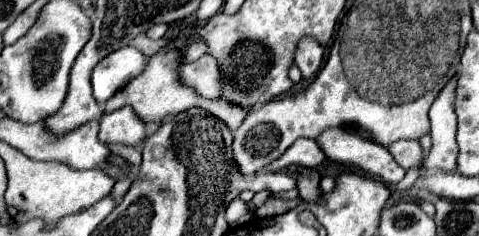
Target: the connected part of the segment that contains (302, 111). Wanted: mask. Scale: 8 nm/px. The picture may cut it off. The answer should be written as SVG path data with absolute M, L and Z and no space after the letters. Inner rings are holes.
M337 42L329 54L327 64L317 74L317 78L309 84L309 88L305 88L297 96L285 96L279 100L275 98L247 114L243 124L233 132L233 158L243 176L255 174L259 168L277 160L297 138L317 138L321 132L325 132L329 128L363 128L363 130L369 130L373 140L383 146L389 146L401 138L419 140L421 136L429 134L429 116L427 114L429 114L429 108L435 102L437 94L443 90L443 82L439 82L439 86L435 86L435 90L427 90L427 94L423 94L423 98L415 98L415 102L407 102L407 106L379 106L379 102L367 102L367 98L359 98L359 94L355 94L355 86L351 86L351 82L347 82L347 76L343 74L343 66L339 66L339 62L341 62L341 52L339 52L339 42Z

